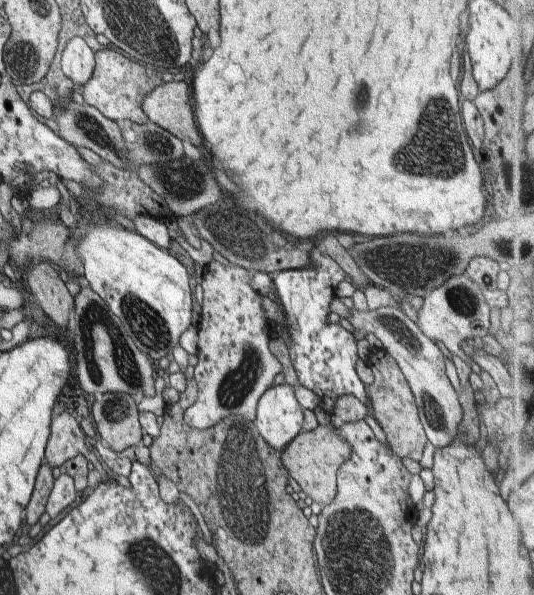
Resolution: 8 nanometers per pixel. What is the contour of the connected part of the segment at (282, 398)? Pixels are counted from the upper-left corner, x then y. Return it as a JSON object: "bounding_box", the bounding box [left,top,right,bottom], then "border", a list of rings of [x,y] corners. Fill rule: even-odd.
{"bounding_box":[254,383,304,452],"border":[[[286,383],[273,386],[259,400],[254,421],[255,429],[270,448],[282,452],[302,432],[304,410],[296,400],[293,387]]]}

